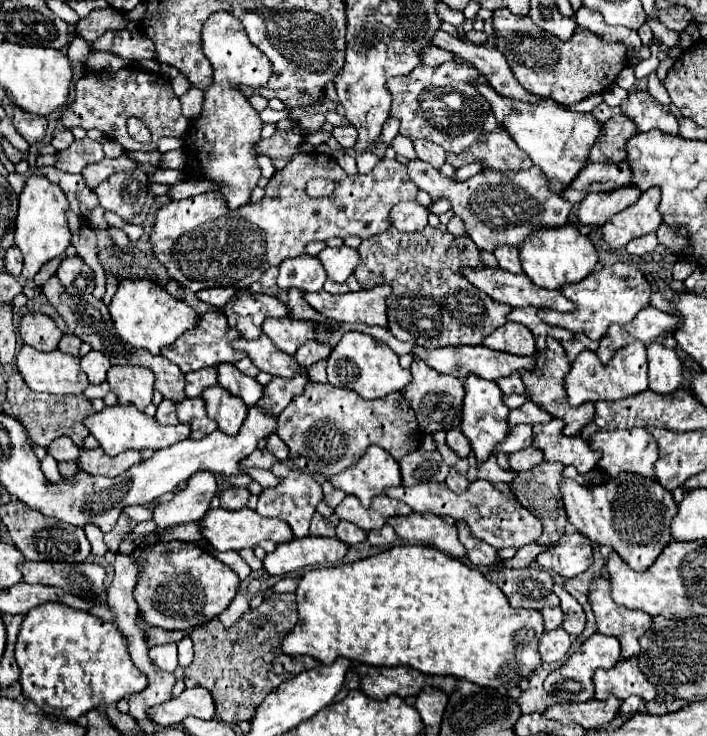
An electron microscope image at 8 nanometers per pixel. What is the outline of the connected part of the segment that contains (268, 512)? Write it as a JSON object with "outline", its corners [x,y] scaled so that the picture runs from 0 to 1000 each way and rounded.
{"outline":[[[389,629],[383,635],[383,640],[397,648],[397,656],[392,662],[383,662],[383,664],[372,664],[372,670],[366,673],[366,683],[364,683],[364,697],[369,702],[392,702],[392,705],[400,705],[409,711],[409,716],[414,719],[417,730],[431,730],[434,721],[437,721],[437,708],[440,708],[440,700],[446,697],[446,689],[448,683],[457,678],[457,670],[454,670],[454,659],[440,648],[440,645],[431,645],[426,640],[412,640],[406,632],[400,629]]]}

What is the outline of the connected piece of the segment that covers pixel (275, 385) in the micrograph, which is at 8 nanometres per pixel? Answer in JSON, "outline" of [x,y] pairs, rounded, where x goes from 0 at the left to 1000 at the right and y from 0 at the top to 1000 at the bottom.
{"outline":[[[420,510],[417,515],[409,515],[409,518],[386,512],[386,518],[380,523],[375,523],[375,537],[364,550],[375,553],[380,561],[395,564],[414,539],[429,534],[431,523],[434,523],[434,515],[426,510]]]}

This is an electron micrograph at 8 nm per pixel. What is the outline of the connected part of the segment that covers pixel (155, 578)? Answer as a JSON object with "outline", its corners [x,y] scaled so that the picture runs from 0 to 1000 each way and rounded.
{"outline":[[[239,735],[199,749],[191,746],[188,760],[199,770],[191,795],[191,817],[202,841],[216,852],[259,857],[287,849],[310,838],[338,803],[338,784],[318,765],[273,738]]]}

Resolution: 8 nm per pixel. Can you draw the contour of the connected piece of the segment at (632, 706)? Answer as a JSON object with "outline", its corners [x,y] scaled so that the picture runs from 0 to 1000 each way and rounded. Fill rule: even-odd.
{"outline":[[[890,947],[878,958],[878,969],[884,974],[887,971],[895,971],[895,969],[907,969],[907,966],[912,966],[912,958],[909,958],[909,950],[907,947]]]}

